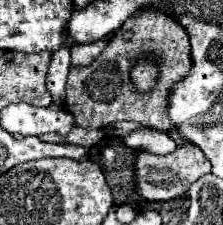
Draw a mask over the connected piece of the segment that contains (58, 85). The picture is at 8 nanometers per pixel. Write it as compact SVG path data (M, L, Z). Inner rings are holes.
M66 38L66 46L68 48L58 48L58 52L52 52L52 62L48 66L48 76L46 76L46 86L52 94L54 104L62 104L64 102L64 84L66 84L66 76L70 70L70 50L76 42Z

